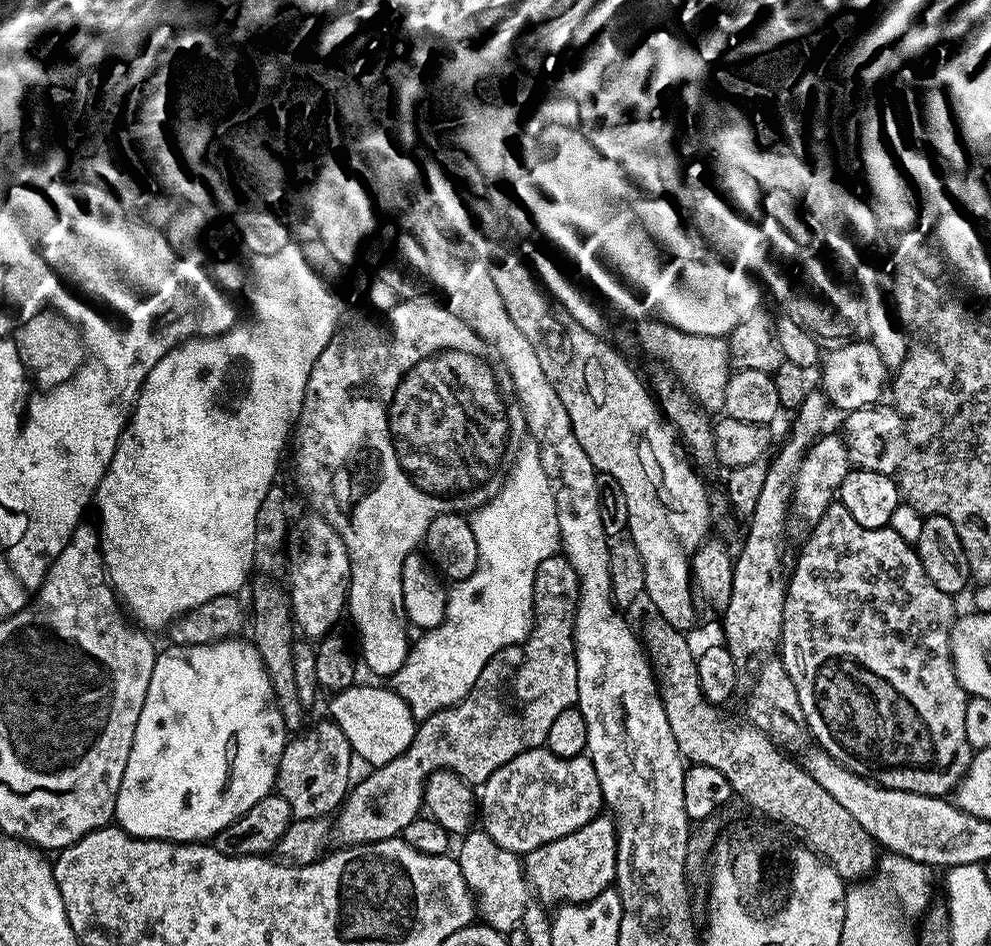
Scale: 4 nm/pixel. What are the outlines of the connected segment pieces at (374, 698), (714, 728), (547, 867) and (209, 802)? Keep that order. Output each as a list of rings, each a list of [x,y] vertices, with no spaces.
[[[362,684],[333,693],[328,714],[345,734],[353,753],[368,763],[369,767],[380,767],[400,757],[410,746],[416,733],[417,721],[414,720],[408,703],[391,687]]]
[[[657,614],[652,618],[653,620],[648,620],[644,624],[642,644],[654,669],[658,695],[666,710],[666,722],[670,722],[674,742],[678,742],[678,750],[685,761],[702,766],[714,766],[714,770],[718,770],[725,776],[726,782],[730,782],[737,797],[741,796],[746,803],[753,804],[770,819],[781,820],[782,823],[789,824],[794,831],[800,832],[799,839],[816,855],[821,856],[845,882],[856,882],[867,877],[878,863],[878,845],[872,836],[866,834],[866,830],[862,830],[860,823],[823,786],[818,786],[818,782],[814,782],[814,778],[804,769],[803,763],[796,761],[795,764],[788,757],[791,755],[782,750],[765,732],[747,722],[739,724],[736,720],[727,720],[720,713],[723,711],[710,703],[702,694],[702,688],[698,686],[696,656],[694,648],[692,652],[687,638],[684,637],[685,633]]]
[[[611,815],[594,817],[586,826],[538,850],[523,853],[522,867],[536,899],[545,906],[585,904],[616,883],[616,822]]]
[[[231,638],[214,641],[206,645],[178,645],[169,643],[168,649],[157,651],[154,662],[154,674],[150,674],[150,686],[146,686],[146,702],[142,702],[142,714],[138,714],[138,726],[134,726],[134,742],[130,750],[130,758],[126,758],[126,774],[122,774],[122,786],[116,799],[115,823],[137,840],[174,840],[177,842],[208,842],[226,826],[230,826],[254,802],[262,802],[262,798],[273,795],[276,787],[276,771],[280,755],[286,743],[284,715],[276,705],[276,695],[270,686],[270,678],[266,674],[266,666],[262,666],[262,658],[252,645],[251,639]]]

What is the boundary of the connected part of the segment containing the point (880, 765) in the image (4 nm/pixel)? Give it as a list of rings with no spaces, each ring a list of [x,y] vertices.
[[[833,502],[826,514],[822,514],[822,518],[818,518],[818,522],[811,525],[806,539],[808,541],[805,542],[796,565],[793,568],[791,565],[790,575],[787,577],[788,593],[784,603],[778,656],[786,666],[786,674],[790,674],[790,682],[794,682],[794,690],[798,690],[798,702],[802,702],[802,714],[811,739],[816,739],[820,743],[817,745],[832,755],[839,764],[846,766],[846,770],[863,776],[866,780],[873,780],[883,788],[947,797],[966,774],[968,763],[974,755],[970,742],[966,742],[966,706],[970,697],[958,682],[952,665],[952,625],[958,620],[958,611],[956,612],[955,606],[952,605],[953,597],[938,590],[938,586],[930,582],[915,547],[898,538],[891,526],[858,526],[850,510],[846,510],[846,506],[839,502]]]

